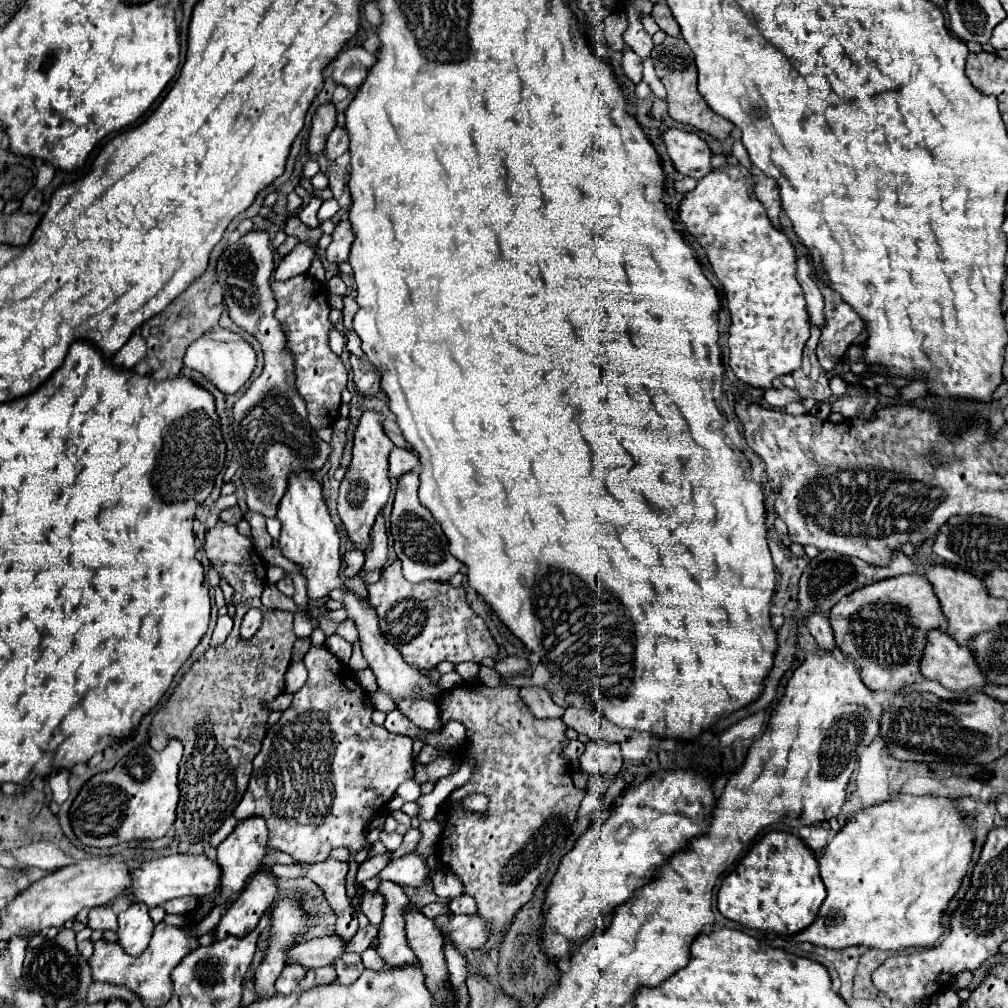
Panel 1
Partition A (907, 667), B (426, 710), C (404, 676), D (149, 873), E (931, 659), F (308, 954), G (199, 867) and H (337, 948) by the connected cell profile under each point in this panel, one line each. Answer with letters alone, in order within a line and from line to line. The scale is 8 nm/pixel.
A
B
C
D G
E
F H

